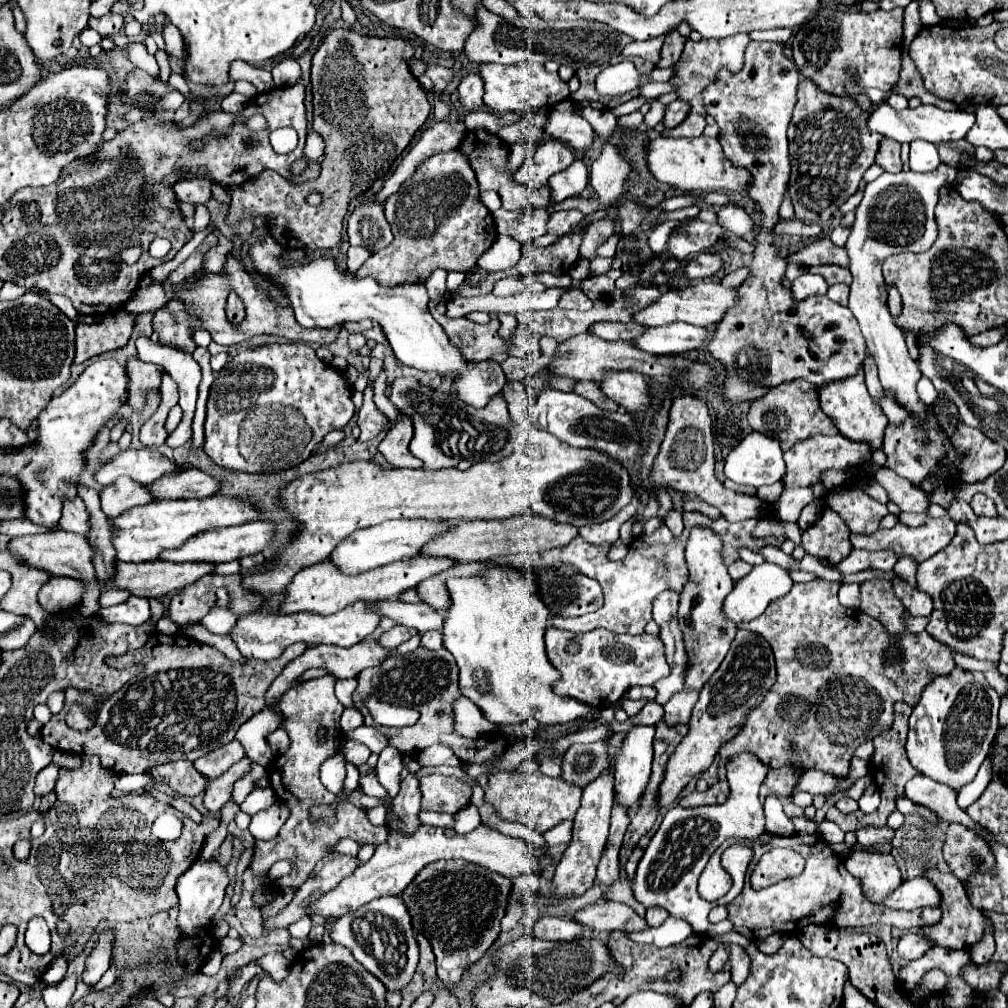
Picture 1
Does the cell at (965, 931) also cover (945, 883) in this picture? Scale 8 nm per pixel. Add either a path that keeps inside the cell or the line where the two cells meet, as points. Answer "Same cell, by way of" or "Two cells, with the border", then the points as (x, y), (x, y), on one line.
Same cell, by way of (957, 931)

